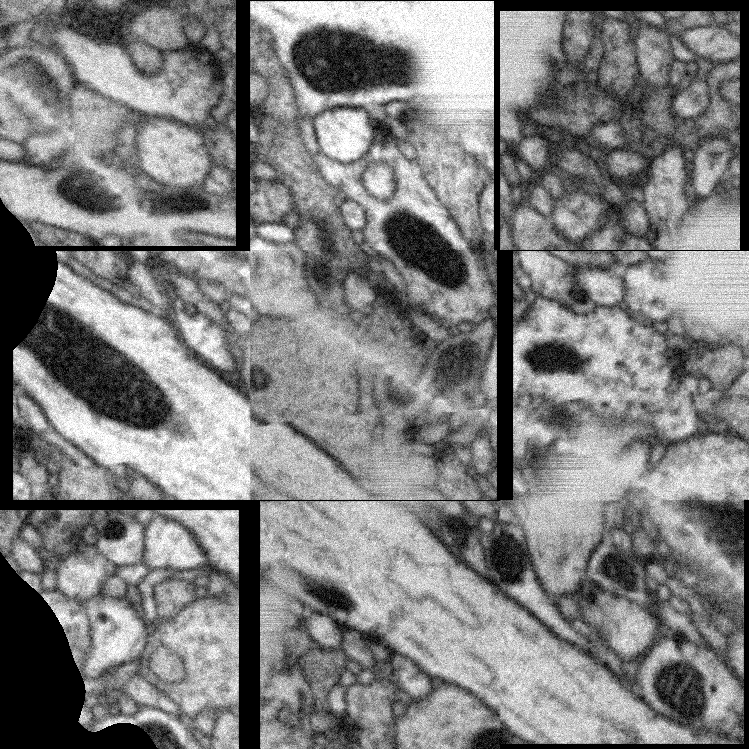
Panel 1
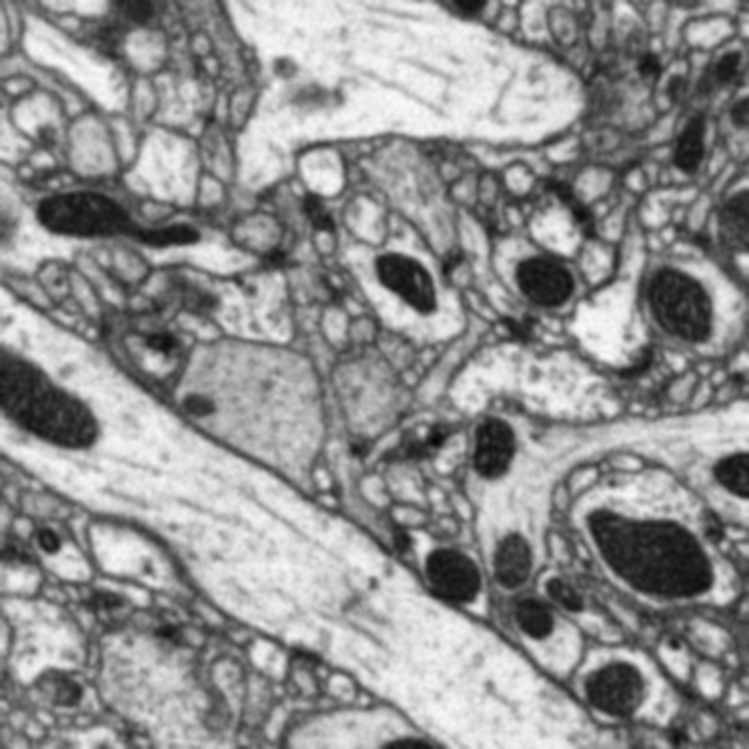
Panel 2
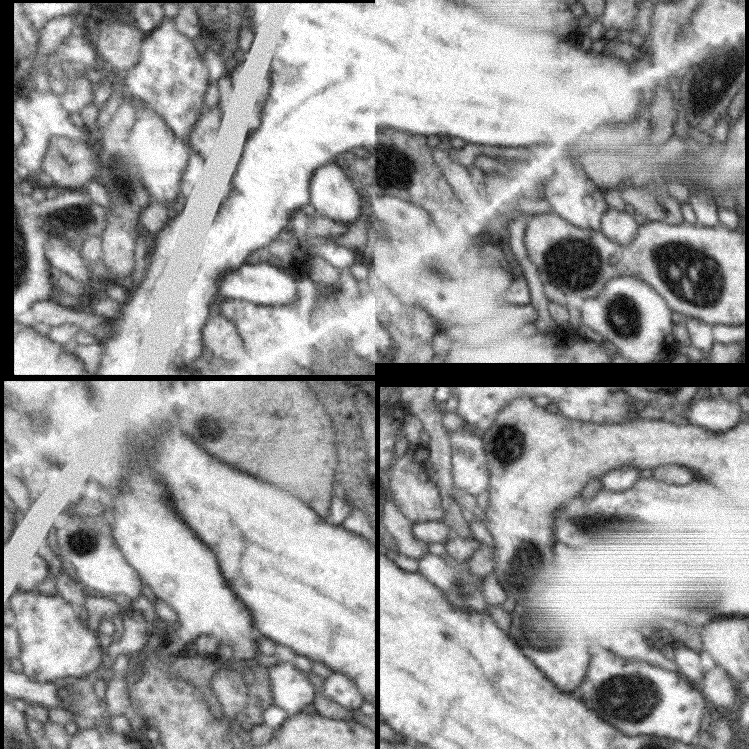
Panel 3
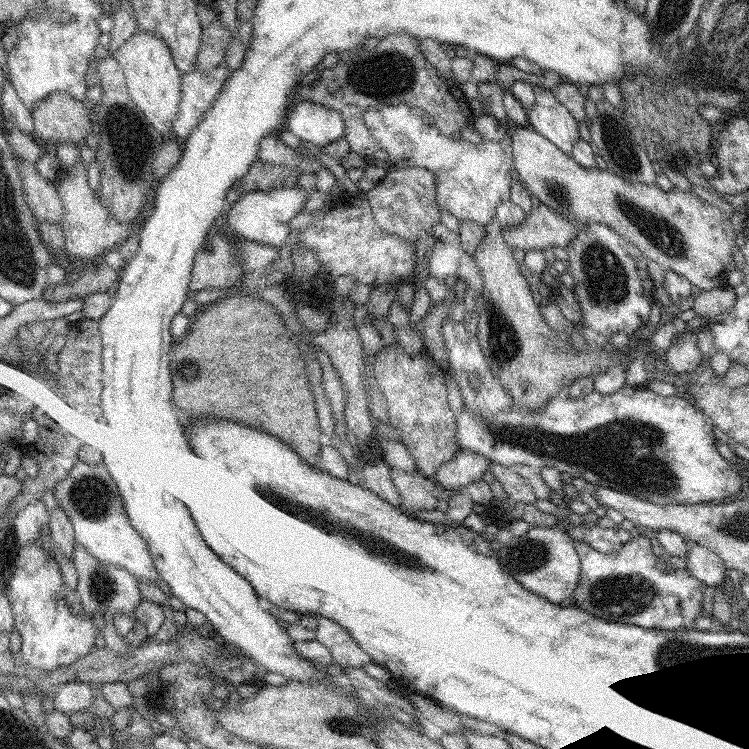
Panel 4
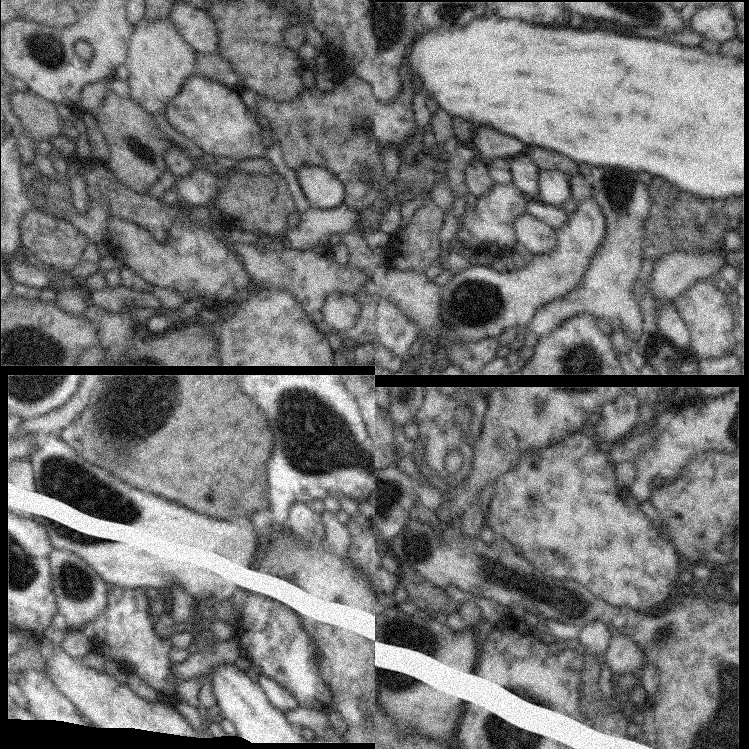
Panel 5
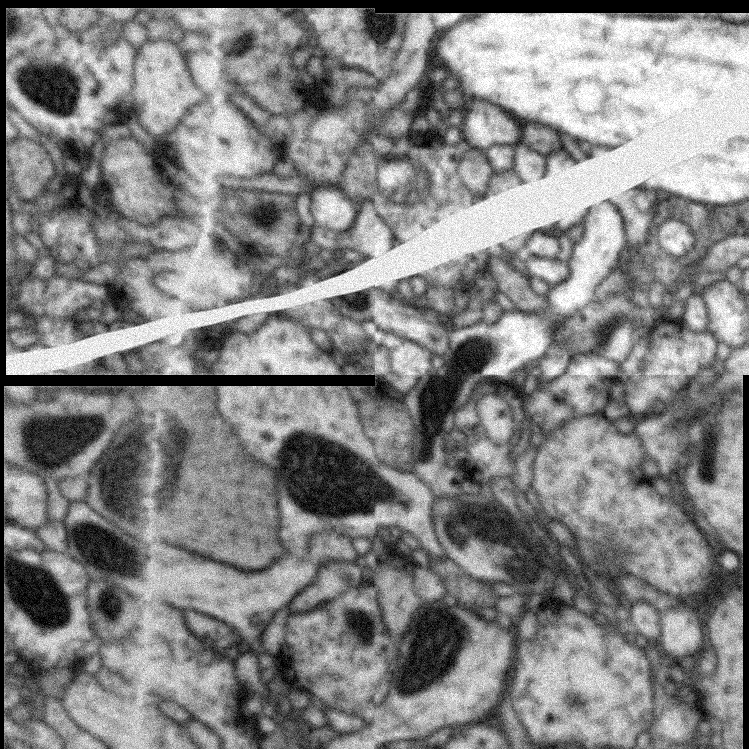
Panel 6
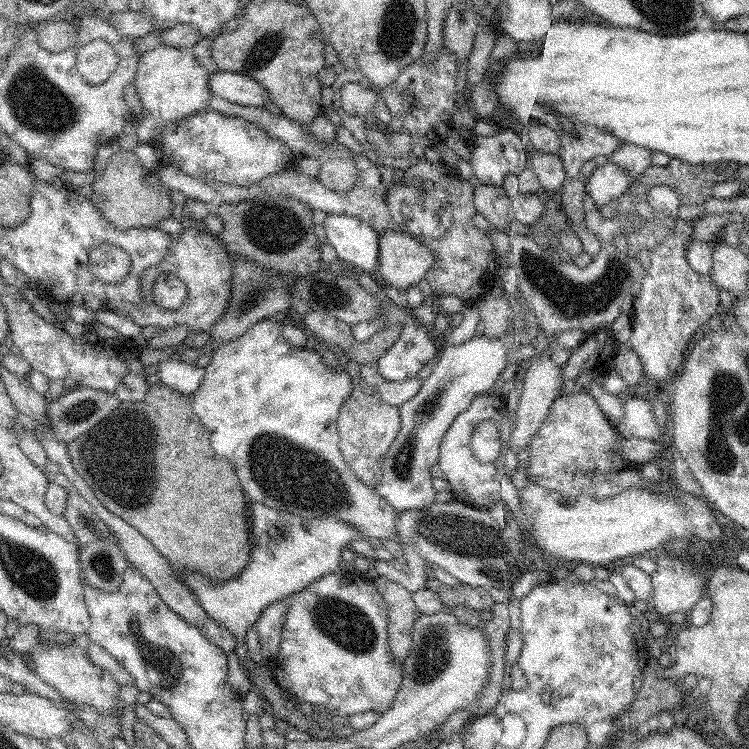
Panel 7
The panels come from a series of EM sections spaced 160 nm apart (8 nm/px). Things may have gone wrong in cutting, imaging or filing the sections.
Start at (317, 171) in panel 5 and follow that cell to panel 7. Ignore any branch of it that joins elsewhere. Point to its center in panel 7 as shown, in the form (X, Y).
(357, 243)

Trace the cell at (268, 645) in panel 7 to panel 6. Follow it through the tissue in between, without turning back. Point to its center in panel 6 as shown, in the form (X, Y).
(336, 577)

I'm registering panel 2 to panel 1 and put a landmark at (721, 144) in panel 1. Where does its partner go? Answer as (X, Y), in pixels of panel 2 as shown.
(696, 147)

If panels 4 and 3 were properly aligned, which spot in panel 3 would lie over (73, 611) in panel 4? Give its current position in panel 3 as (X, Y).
(80, 631)

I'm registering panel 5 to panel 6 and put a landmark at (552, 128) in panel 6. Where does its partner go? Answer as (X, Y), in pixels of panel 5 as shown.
(554, 144)

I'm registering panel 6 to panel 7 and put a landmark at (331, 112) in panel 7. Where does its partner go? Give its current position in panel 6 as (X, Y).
(317, 93)

